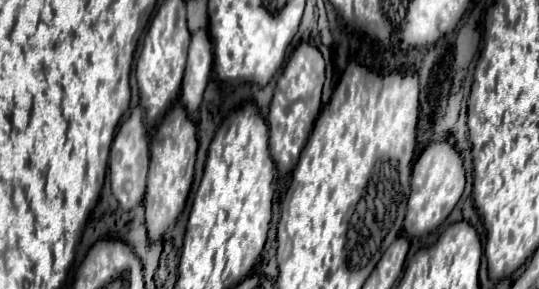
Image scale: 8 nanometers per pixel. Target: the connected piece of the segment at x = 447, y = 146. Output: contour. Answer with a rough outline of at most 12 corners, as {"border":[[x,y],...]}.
{"border":[[430,144],[414,164],[406,234],[438,230],[464,192],[462,156]]}

